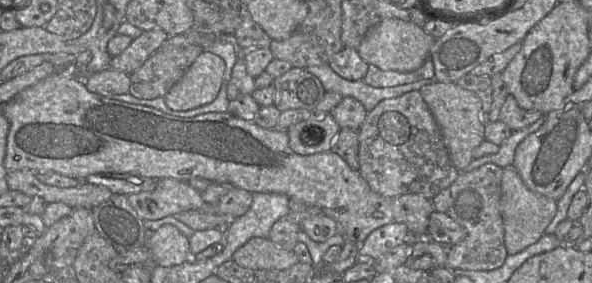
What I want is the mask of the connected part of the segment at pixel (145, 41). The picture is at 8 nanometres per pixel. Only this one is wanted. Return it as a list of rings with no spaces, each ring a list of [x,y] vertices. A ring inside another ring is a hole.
[[[160,29],[143,31],[122,53],[111,58],[109,67],[131,74],[159,50],[168,38],[168,34]]]

